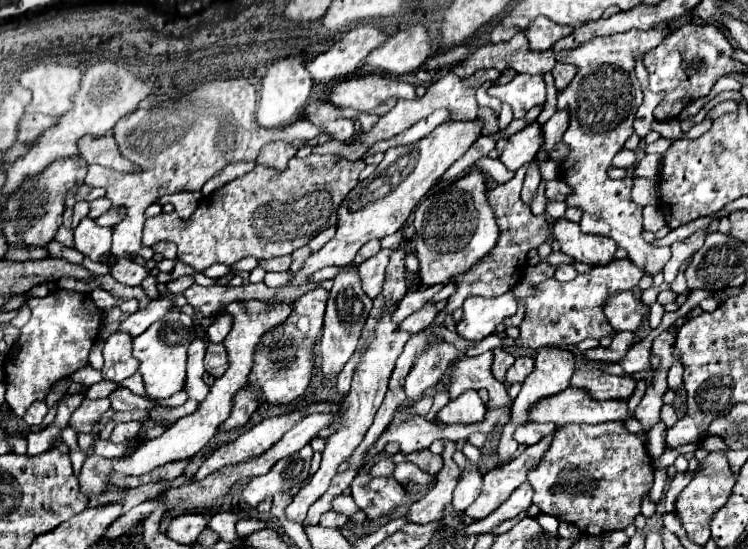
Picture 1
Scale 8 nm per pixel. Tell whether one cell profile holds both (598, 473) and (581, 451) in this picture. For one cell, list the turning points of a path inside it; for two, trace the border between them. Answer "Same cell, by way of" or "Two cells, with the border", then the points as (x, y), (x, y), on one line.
Same cell, by way of (585, 466)

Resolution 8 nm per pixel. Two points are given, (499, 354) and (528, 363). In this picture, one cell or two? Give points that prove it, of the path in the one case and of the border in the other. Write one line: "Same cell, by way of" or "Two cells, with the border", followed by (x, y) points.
Two cells, with the border (506, 384), (506, 372), (508, 371), (508, 368), (510, 368), (510, 366), (514, 364), (514, 362), (516, 361), (516, 357)

